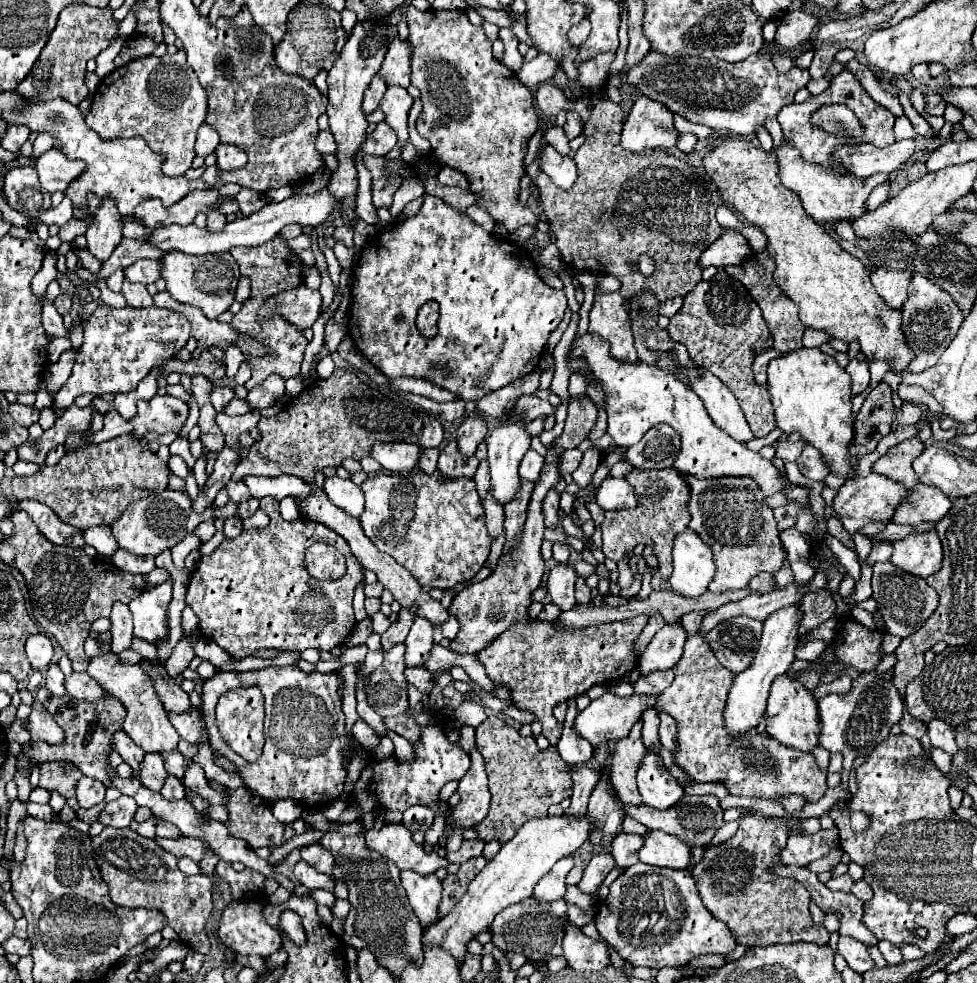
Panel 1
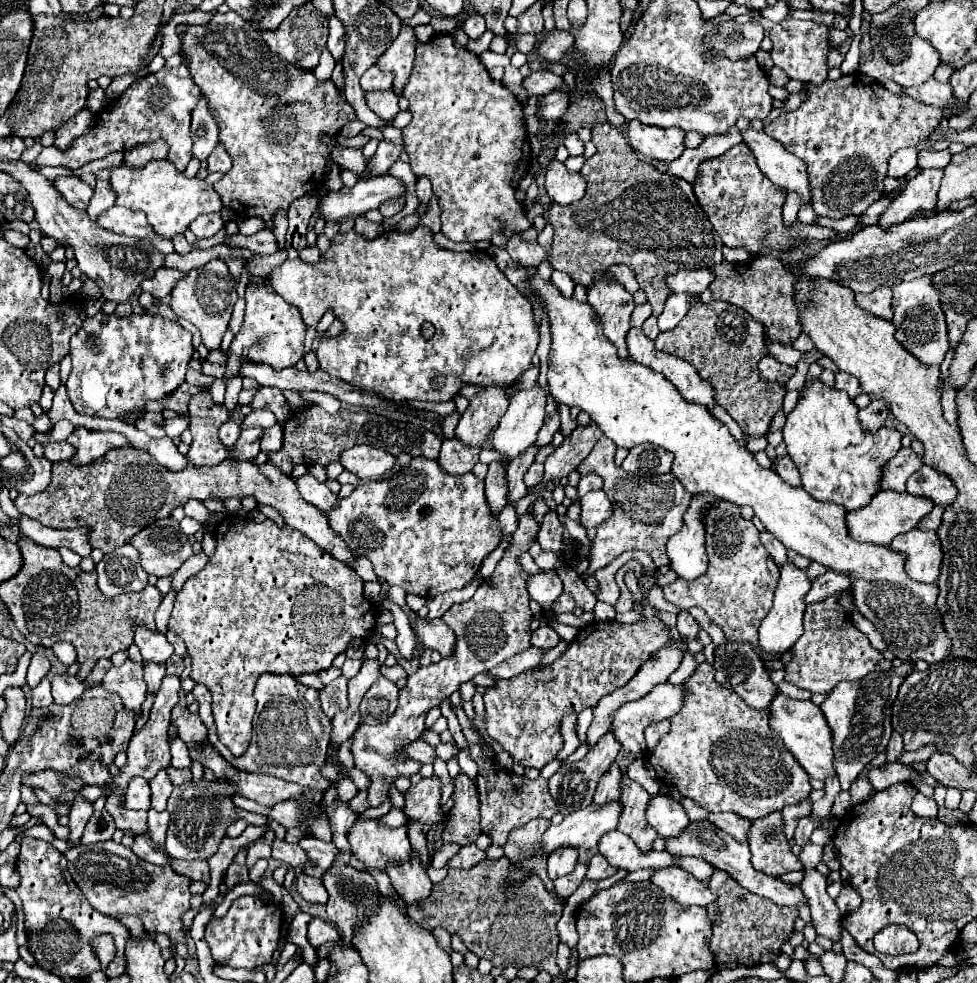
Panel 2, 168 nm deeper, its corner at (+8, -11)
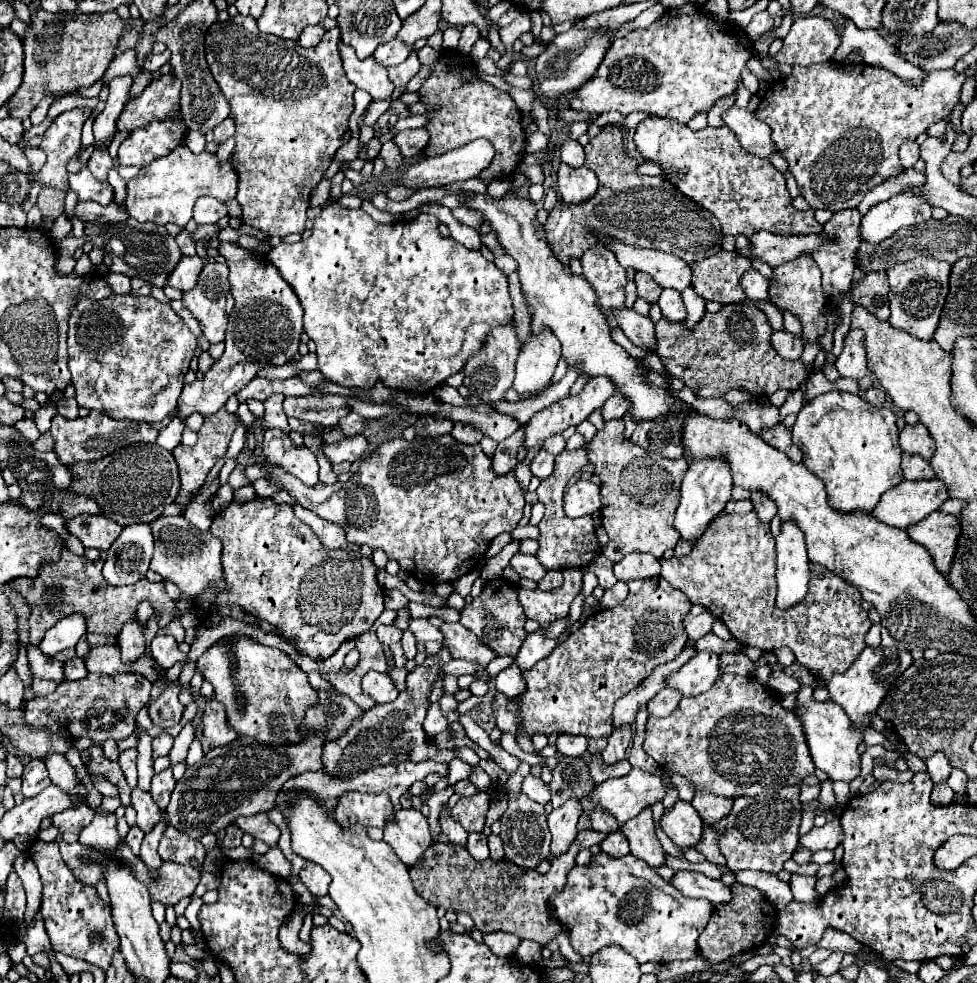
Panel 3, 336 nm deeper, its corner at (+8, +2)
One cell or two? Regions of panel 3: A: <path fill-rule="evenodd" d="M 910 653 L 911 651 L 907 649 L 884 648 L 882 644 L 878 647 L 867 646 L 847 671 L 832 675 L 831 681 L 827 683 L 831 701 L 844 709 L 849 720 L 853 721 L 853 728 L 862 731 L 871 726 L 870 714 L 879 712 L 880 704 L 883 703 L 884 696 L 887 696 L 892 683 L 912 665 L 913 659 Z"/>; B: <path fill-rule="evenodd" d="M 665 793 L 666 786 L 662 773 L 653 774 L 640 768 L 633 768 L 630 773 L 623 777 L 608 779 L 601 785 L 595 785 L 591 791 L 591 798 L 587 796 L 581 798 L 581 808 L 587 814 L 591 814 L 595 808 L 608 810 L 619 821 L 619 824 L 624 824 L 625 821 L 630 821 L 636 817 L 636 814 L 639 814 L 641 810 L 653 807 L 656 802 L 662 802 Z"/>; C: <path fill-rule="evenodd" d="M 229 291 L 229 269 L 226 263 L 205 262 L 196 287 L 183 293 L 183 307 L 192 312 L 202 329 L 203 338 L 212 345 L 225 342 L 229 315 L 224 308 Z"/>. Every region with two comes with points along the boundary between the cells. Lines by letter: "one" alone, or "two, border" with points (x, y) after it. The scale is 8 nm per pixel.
A: one
B: one
C: one

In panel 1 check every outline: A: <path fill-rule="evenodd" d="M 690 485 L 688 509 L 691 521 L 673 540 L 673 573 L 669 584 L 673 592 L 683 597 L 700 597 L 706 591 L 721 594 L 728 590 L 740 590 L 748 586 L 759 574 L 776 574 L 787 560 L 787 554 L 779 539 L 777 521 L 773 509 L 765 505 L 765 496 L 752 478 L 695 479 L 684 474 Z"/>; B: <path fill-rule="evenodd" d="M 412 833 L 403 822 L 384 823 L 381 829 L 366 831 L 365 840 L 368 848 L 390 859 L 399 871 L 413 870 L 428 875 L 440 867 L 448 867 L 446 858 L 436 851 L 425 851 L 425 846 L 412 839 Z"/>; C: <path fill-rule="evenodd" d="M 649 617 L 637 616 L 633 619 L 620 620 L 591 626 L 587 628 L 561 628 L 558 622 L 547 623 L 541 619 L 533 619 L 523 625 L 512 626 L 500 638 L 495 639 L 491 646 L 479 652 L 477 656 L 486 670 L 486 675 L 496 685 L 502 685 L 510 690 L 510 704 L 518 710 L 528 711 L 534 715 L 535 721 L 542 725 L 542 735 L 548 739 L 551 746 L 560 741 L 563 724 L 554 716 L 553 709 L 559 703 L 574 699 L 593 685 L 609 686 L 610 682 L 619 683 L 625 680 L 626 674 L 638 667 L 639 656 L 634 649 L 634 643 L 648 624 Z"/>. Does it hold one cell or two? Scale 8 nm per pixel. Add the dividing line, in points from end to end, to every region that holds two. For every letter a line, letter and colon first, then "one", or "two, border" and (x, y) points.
A: two, border (688, 528), (691, 528), (711, 549), (714, 571), (707, 585), (709, 590)
B: one
C: one

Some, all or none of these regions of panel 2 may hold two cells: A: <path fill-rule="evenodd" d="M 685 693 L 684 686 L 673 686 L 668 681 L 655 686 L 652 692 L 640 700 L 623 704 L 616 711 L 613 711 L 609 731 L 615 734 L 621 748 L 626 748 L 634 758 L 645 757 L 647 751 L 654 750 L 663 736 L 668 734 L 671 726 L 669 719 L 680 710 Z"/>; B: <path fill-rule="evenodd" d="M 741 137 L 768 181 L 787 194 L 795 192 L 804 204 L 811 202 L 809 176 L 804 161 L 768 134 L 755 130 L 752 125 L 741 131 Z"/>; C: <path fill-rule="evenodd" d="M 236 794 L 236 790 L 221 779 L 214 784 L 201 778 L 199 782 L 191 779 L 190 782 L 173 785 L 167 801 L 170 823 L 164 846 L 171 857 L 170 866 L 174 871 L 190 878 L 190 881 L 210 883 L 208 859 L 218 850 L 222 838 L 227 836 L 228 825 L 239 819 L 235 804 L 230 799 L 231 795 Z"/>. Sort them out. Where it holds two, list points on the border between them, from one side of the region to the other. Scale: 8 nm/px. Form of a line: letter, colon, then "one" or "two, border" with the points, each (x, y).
A: two, border (668, 719), (665, 718), (656, 723), (651, 723), (643, 730), (647, 750)
B: one
C: two, border (171, 859), (189, 861), (207, 861)

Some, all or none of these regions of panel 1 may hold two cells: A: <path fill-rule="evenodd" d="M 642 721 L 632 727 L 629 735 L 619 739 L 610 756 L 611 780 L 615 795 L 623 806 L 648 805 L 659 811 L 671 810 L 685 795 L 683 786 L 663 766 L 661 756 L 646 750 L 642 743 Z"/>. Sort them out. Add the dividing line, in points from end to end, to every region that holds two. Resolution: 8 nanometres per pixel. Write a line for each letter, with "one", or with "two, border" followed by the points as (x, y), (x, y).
A: two, border (647, 750), (636, 771), (637, 788), (643, 803)

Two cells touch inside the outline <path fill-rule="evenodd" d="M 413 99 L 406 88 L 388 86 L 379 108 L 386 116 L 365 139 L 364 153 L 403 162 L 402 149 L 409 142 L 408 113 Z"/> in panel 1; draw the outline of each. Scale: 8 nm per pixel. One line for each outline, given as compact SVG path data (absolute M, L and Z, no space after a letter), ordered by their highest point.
M388 86L386 92L380 101L379 108L386 116L385 122L397 135L397 145L390 152L387 153L385 158L403 162L402 149L404 145L409 142L408 131L408 113L413 99L406 91L406 88L399 86Z
M380 122L365 141L363 148L365 154L385 158L397 145L397 135L387 122Z

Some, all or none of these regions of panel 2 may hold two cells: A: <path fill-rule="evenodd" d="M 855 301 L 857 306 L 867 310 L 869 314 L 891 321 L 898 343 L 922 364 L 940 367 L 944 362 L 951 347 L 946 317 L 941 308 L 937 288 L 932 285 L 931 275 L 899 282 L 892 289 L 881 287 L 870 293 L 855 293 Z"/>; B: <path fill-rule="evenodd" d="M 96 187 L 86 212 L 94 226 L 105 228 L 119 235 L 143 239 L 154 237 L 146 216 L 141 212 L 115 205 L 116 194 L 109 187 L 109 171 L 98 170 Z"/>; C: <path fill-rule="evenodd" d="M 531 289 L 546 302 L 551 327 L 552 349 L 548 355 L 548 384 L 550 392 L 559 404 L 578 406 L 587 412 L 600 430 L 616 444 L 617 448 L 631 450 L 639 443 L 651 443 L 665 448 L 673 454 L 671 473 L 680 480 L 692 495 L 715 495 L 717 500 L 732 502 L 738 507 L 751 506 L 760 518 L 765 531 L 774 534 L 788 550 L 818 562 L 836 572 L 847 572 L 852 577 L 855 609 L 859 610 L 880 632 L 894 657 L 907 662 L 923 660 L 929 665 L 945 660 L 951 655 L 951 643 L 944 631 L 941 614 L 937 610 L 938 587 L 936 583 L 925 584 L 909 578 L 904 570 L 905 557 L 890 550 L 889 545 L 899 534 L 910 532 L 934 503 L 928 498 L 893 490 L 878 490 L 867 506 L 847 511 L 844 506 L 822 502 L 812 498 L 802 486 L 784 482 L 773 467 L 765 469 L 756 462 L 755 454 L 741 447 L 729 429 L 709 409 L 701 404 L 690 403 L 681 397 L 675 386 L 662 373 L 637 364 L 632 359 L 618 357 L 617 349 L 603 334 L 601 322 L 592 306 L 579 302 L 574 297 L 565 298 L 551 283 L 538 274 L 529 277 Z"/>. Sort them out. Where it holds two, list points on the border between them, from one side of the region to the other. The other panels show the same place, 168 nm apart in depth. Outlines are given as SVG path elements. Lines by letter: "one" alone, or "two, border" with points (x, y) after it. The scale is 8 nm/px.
A: two, border (891, 289), (890, 305), (891, 320)
B: two, border (114, 205), (105, 210), (96, 219), (99, 226)
C: two, border (847, 511), (844, 521), (847, 532), (852, 538), (857, 541), (869, 541), (888, 546)

